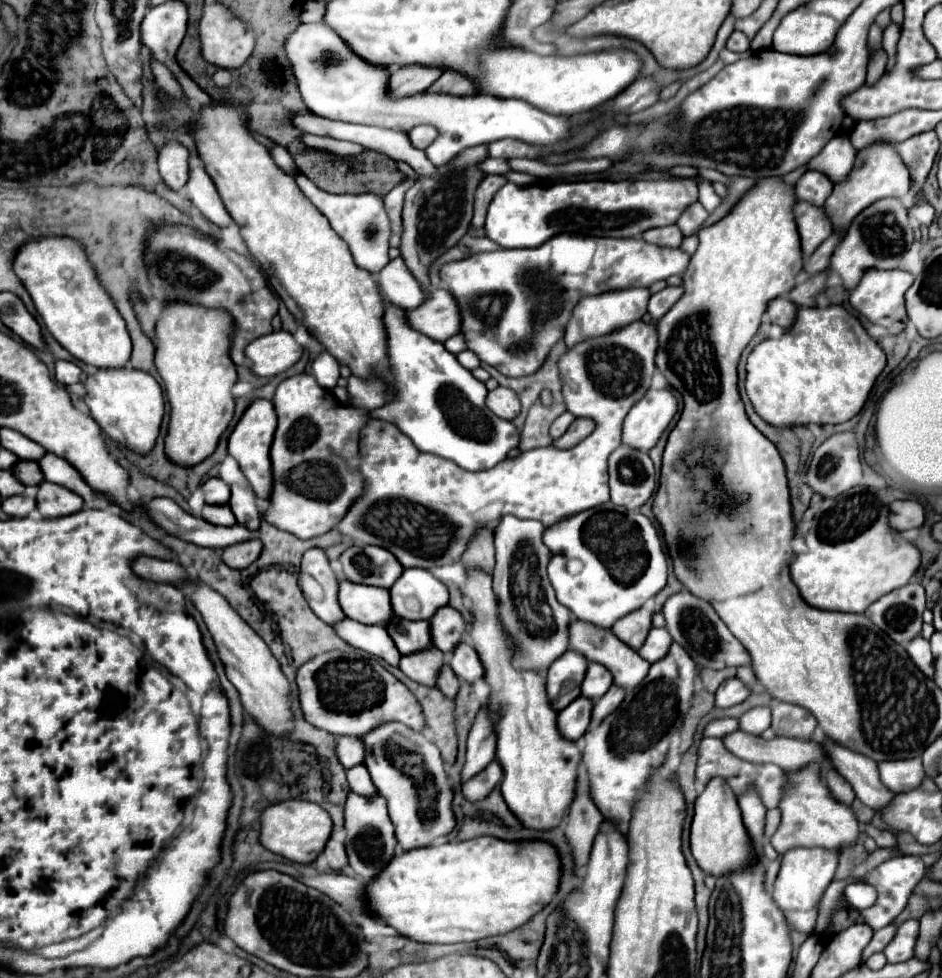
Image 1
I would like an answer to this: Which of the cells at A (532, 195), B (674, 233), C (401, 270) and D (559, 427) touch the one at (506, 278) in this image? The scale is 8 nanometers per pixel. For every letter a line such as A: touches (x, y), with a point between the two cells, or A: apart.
A: touches (574, 233)
B: touches (658, 245)
C: apart
D: apart

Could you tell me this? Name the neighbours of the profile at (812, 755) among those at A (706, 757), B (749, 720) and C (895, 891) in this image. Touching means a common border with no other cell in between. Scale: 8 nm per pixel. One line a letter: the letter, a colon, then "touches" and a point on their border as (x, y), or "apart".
A: touches (747, 759)
B: touches (749, 733)
C: apart

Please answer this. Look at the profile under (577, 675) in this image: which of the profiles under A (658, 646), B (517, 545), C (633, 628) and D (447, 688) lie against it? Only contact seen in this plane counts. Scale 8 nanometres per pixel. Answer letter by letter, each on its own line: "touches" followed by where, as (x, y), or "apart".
A: apart
B: touches (556, 659)
C: apart
D: apart

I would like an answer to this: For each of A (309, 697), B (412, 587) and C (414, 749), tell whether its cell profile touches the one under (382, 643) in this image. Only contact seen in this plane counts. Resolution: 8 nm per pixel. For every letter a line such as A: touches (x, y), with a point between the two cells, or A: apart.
A: touches (369, 653)
B: apart
C: apart

